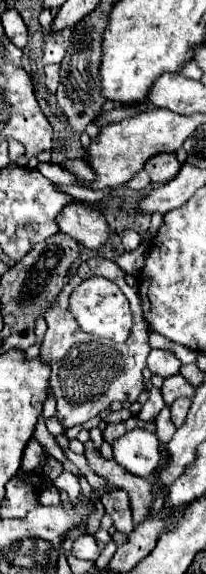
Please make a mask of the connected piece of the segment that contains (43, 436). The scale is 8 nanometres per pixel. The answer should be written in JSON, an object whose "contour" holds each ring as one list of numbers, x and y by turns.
{"contour":[[41,414,38,418,33,436,52,457,63,464,65,470,73,473,76,476,82,475,78,468,65,456,55,438,47,430,43,414]]}

